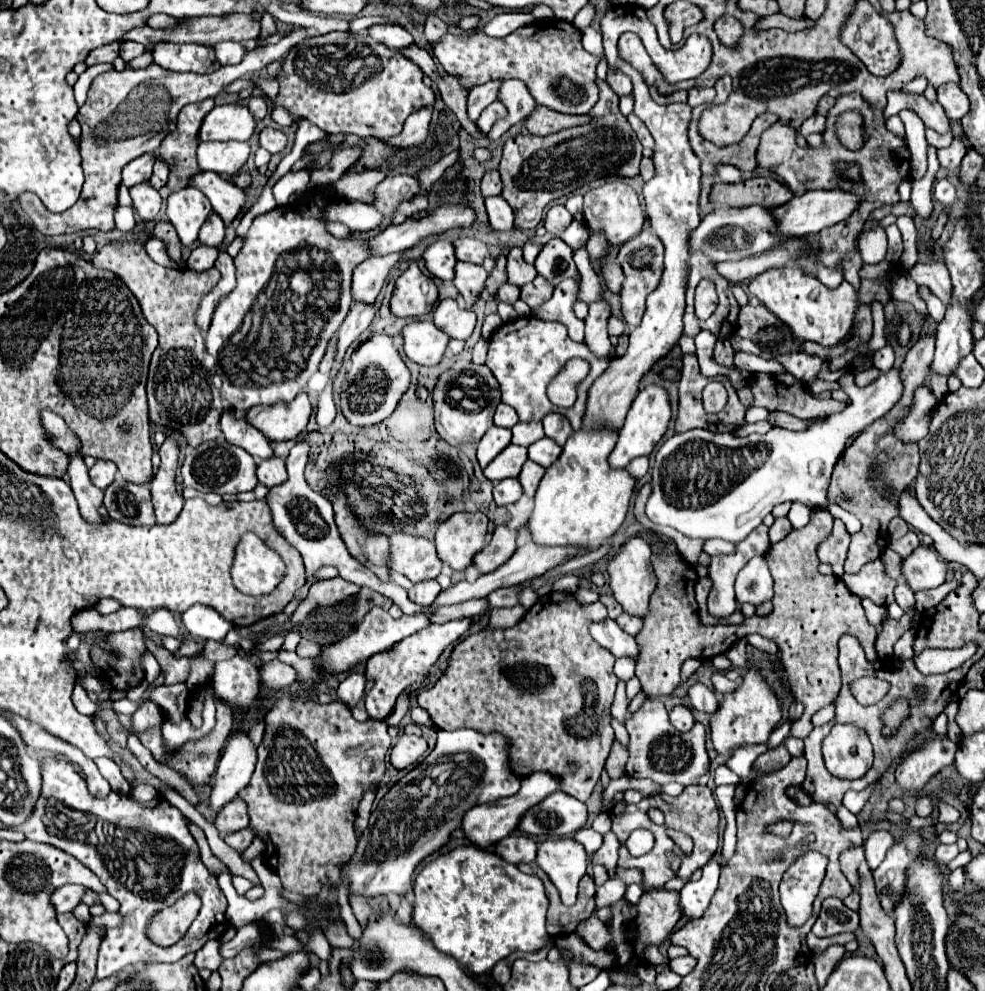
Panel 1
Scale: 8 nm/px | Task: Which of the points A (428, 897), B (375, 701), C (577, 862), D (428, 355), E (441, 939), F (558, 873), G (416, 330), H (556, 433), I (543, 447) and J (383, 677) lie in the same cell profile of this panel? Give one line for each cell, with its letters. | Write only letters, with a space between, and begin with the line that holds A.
A E
B J
C F
D G
H
I

